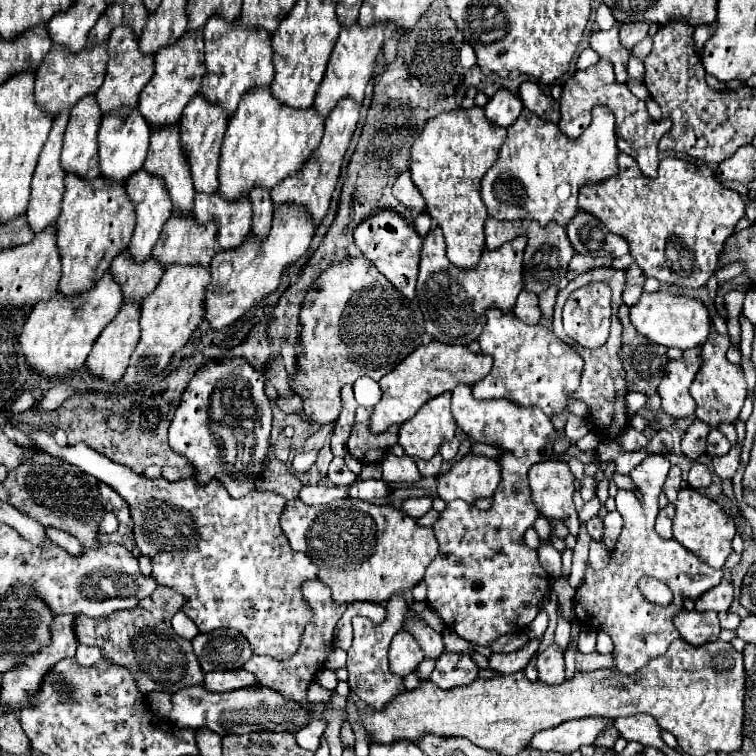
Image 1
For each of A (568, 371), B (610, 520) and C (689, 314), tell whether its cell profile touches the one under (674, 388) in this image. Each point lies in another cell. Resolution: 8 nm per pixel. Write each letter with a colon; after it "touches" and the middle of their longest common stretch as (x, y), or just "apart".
A: apart
B: apart
C: touches (692, 348)

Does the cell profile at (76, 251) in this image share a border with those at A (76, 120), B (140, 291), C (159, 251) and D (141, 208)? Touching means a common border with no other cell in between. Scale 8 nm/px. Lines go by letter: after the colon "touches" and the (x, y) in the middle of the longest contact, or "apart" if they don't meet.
A: touches (82, 178)
B: touches (114, 258)
C: apart
D: touches (134, 215)

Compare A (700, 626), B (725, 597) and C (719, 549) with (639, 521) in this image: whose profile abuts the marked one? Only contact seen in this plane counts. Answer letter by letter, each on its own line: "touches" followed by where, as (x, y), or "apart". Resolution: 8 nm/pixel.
A: touches (674, 623)
B: touches (711, 588)
C: touches (696, 555)

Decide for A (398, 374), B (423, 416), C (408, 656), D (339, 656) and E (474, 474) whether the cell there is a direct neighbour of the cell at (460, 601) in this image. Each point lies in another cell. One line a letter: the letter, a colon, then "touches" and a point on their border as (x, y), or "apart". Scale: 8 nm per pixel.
A: touches (461, 385)
B: touches (452, 413)
C: apart
D: apart
E: touches (500, 475)

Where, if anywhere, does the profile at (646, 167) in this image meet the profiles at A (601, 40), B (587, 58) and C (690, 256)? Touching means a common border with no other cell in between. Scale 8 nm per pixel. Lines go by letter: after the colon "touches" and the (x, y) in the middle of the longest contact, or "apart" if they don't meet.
A: touches (613, 71)
B: touches (589, 66)
C: touches (639, 168)

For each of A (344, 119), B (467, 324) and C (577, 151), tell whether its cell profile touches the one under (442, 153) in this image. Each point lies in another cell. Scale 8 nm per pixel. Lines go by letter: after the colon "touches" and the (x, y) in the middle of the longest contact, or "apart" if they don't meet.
A: apart
B: touches (448, 257)
C: touches (486, 171)

